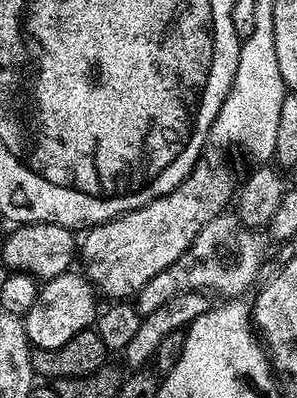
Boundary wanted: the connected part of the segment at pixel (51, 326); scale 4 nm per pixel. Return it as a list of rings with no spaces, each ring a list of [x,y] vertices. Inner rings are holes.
[[[70,271],[46,281],[37,300],[23,317],[28,343],[34,348],[57,349],[79,332],[86,331],[96,320],[99,305],[94,285],[79,272]]]

